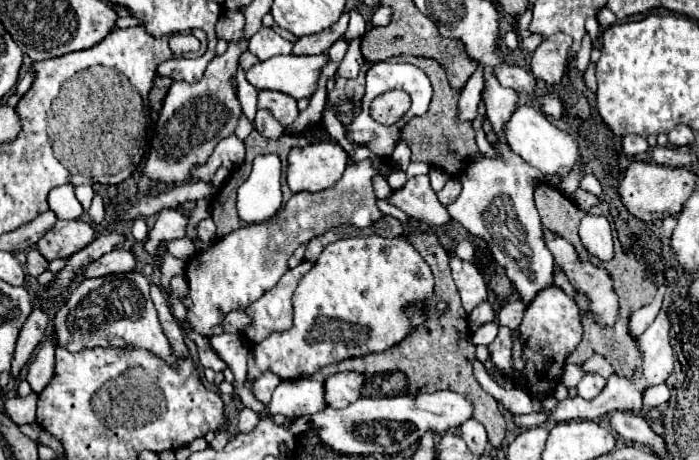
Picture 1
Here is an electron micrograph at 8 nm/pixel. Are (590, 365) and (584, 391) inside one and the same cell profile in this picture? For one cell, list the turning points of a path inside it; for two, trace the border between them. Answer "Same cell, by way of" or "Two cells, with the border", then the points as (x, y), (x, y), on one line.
Two cells, with the border (586, 374), (599, 374), (601, 375), (601, 377), (604, 377), (607, 380)

